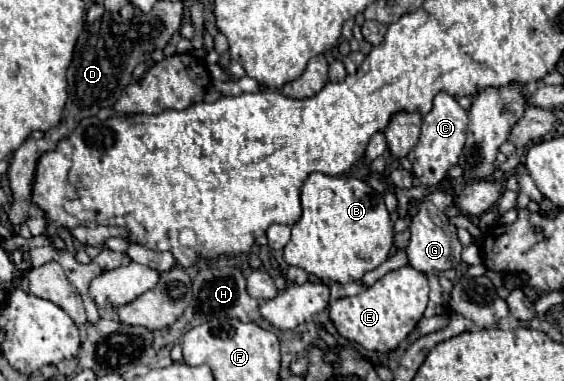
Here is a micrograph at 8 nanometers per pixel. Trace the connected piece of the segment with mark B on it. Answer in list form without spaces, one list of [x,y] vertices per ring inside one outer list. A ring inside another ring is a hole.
[[[312,173],[302,185],[302,217],[292,227],[292,239],[284,247],[284,259],[288,265],[296,265],[326,283],[350,283],[362,279],[366,271],[376,269],[388,259],[392,237],[394,225],[380,193],[376,193],[370,185],[356,177],[332,177],[324,173]]]

